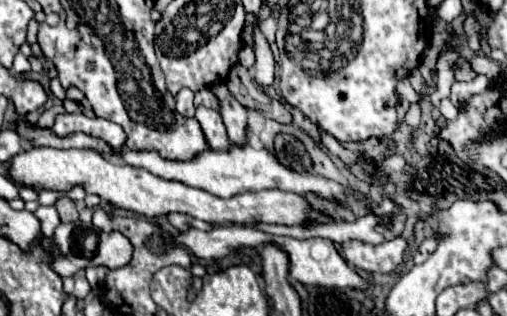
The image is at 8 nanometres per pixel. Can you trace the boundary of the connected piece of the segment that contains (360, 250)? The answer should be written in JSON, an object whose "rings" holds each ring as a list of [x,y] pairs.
{"rings":[[[403,235],[385,241],[383,245],[369,245],[357,239],[345,241],[341,245],[343,259],[357,269],[365,269],[367,273],[393,273],[401,263],[409,249],[409,243]]]}

